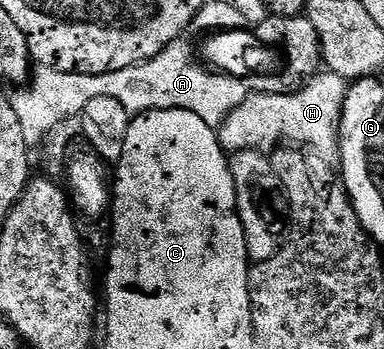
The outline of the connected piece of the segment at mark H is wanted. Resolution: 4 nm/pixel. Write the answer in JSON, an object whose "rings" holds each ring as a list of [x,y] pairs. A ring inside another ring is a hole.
{"rings":[[[320,72],[316,77],[310,78],[300,89],[287,95],[267,95],[266,93],[252,92],[243,103],[225,117],[224,123],[218,128],[218,137],[223,149],[241,151],[242,149],[262,150],[265,146],[276,146],[281,137],[293,139],[294,144],[309,146],[316,156],[327,163],[328,166],[338,168],[341,161],[340,125],[342,108],[345,105],[348,93],[346,78],[337,73]]]}

